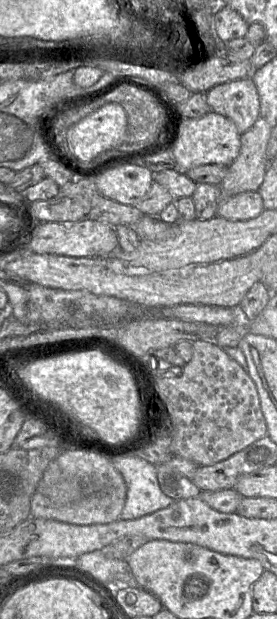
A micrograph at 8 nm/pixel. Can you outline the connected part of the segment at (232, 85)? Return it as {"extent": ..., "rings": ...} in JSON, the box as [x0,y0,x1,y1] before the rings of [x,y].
{"extent":[206,78,260,134],"rings":[[[252,78],[228,81],[206,92],[210,110],[234,122],[240,134],[250,129],[260,117],[260,99]]]}

